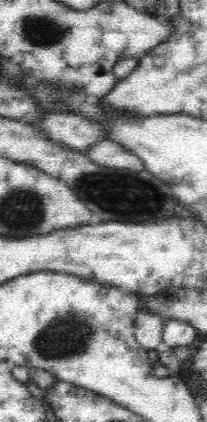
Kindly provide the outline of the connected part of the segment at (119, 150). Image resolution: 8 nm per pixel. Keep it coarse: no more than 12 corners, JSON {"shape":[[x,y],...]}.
{"shape":[[114,140],[84,154],[96,165],[142,171],[142,160]]}

